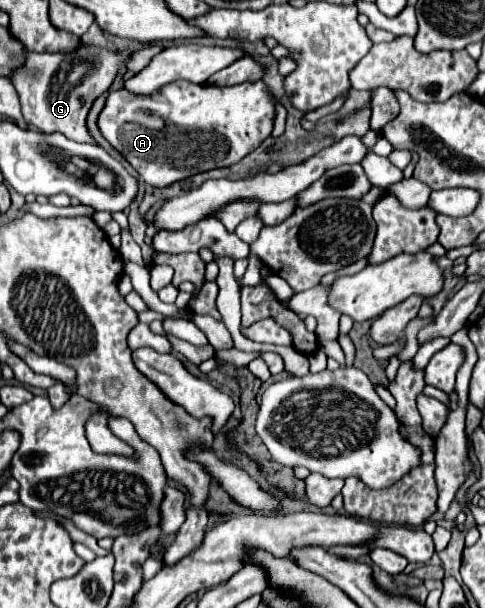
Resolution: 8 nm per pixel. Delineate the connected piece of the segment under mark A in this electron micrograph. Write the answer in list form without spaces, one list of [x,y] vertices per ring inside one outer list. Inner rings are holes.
[[[179,80],[163,86],[159,92],[151,96],[131,94],[127,90],[109,92],[107,102],[97,118],[99,132],[103,138],[121,154],[125,160],[137,170],[137,174],[149,186],[169,186],[177,180],[189,178],[197,172],[223,168],[239,162],[251,150],[255,150],[273,128],[275,108],[269,98],[269,88],[259,82],[243,82],[237,86],[209,86],[209,84],[191,84],[187,80]]]

